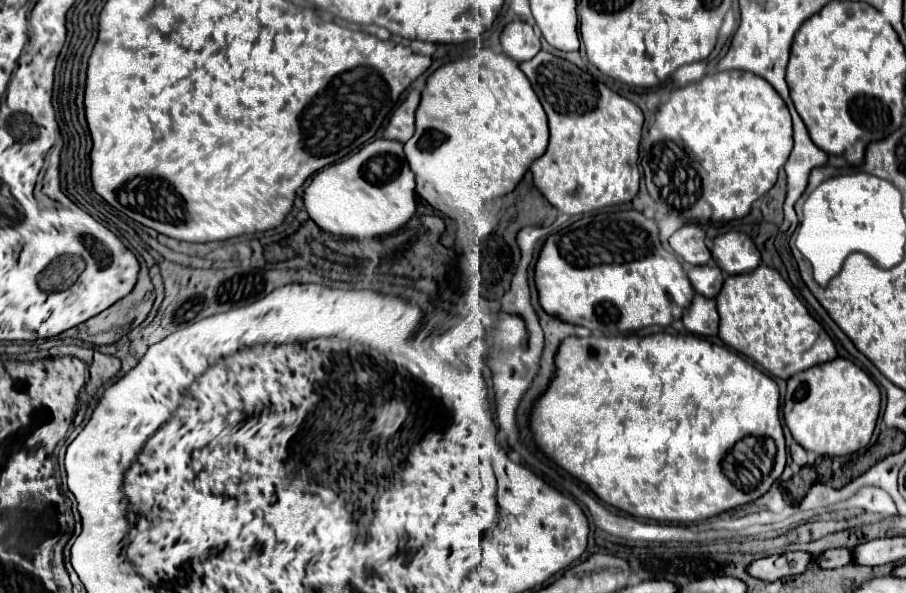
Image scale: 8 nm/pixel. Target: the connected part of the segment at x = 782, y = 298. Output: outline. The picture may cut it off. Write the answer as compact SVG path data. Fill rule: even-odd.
M758 265L750 273L730 275L716 297L716 307L720 315L720 339L774 377L790 379L804 369L836 357L832 339L824 333L820 323L810 317L792 287L772 267ZM816 341L818 349L812 349Z

